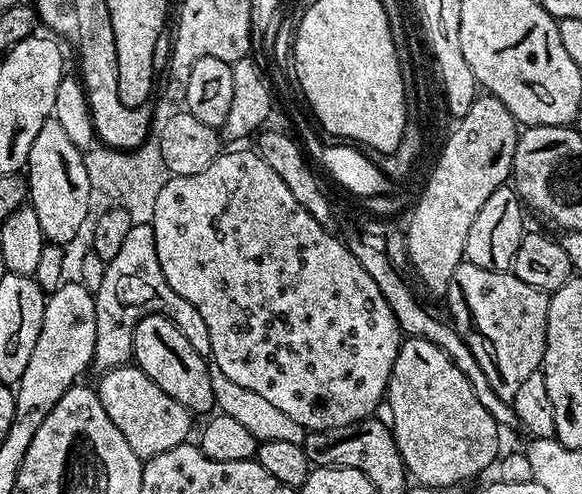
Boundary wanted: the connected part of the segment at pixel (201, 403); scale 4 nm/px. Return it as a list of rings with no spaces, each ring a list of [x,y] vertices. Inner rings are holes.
[[[151,314],[136,326],[132,337],[132,358],[166,396],[174,396],[193,415],[207,415],[215,407],[214,388],[210,384],[209,363],[205,355],[194,352],[194,347],[174,323],[162,314]],[[209,409],[209,410],[208,410]],[[208,410],[208,411],[207,411]]]

